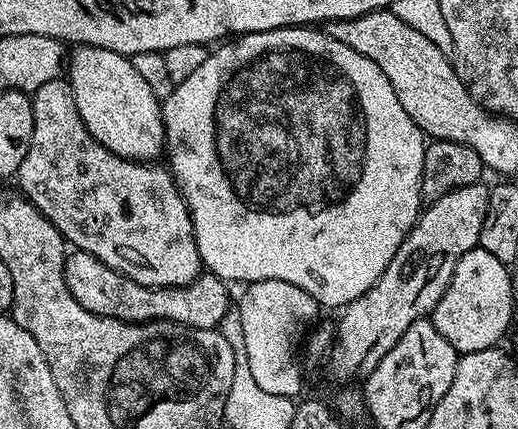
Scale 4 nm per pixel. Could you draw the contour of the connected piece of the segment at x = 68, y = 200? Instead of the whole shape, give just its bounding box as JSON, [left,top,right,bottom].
[16,77,203,286]

